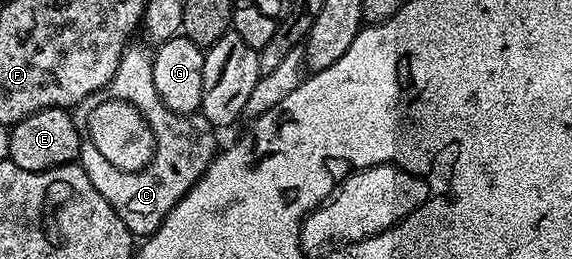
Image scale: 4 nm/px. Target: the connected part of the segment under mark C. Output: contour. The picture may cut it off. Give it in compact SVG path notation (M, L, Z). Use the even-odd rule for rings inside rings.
M125 46L124 55L120 57L120 63L109 81L112 88L104 86L96 93L100 100L106 100L106 104L124 104L124 112L140 115L142 124L148 129L148 136L152 136L150 149L143 155L145 158L141 160L140 166L123 170L119 161L102 158L98 142L86 142L86 123L90 121L90 115L94 116L96 106L88 106L87 101L82 101L74 107L76 131L80 137L79 165L84 167L94 188L106 196L106 204L118 212L118 220L126 224L133 236L147 236L158 229L170 208L174 208L174 204L204 175L218 153L217 131L203 114L179 114L162 104L152 79L154 56L147 50L149 47L144 46Z

